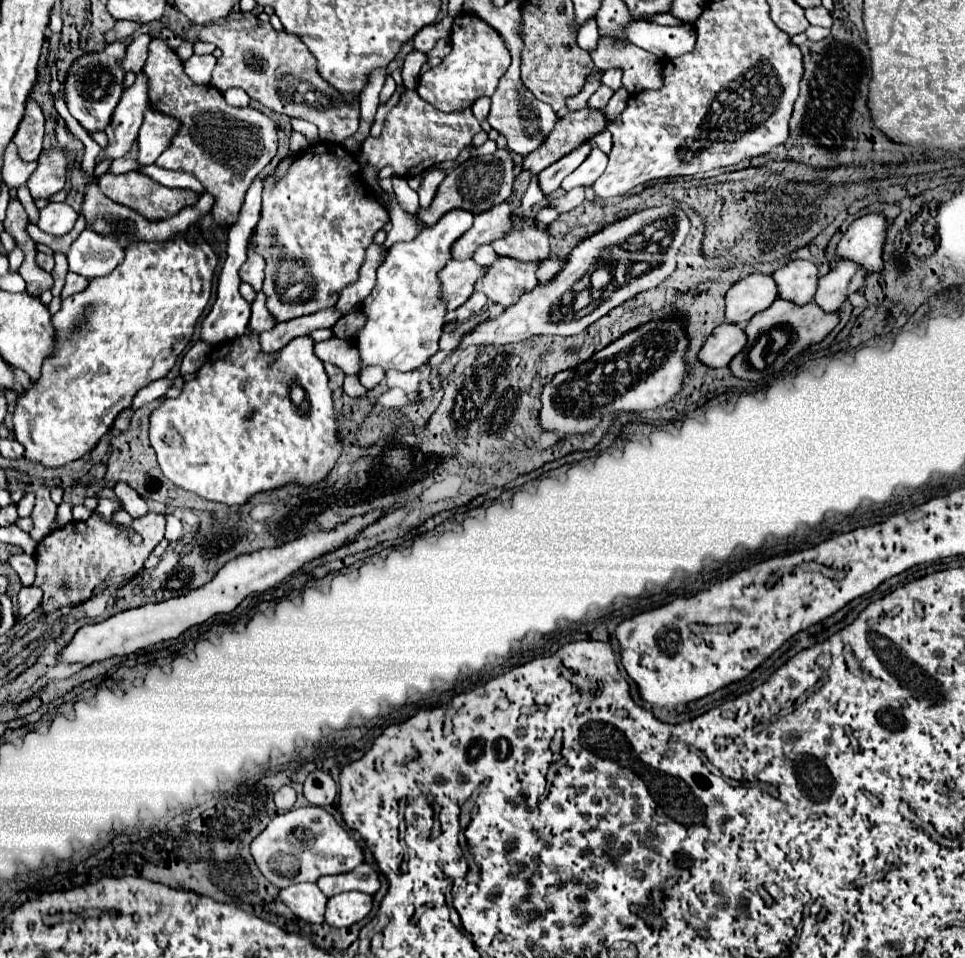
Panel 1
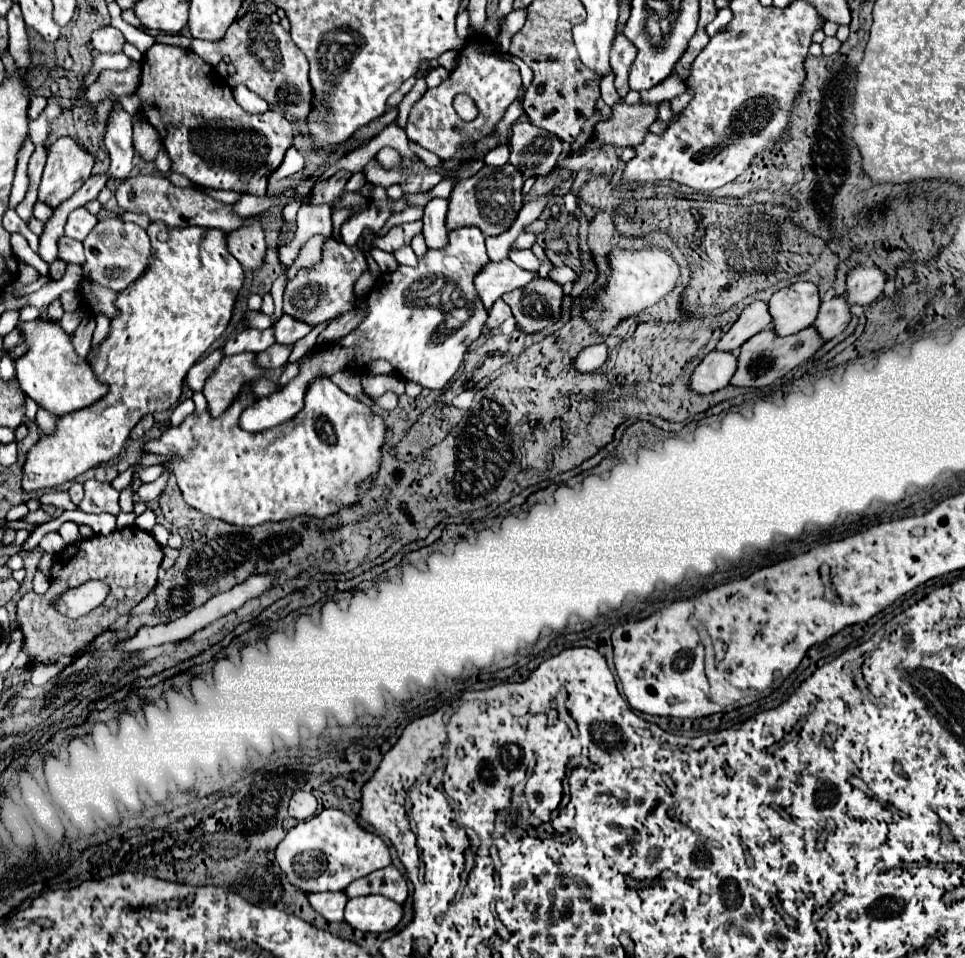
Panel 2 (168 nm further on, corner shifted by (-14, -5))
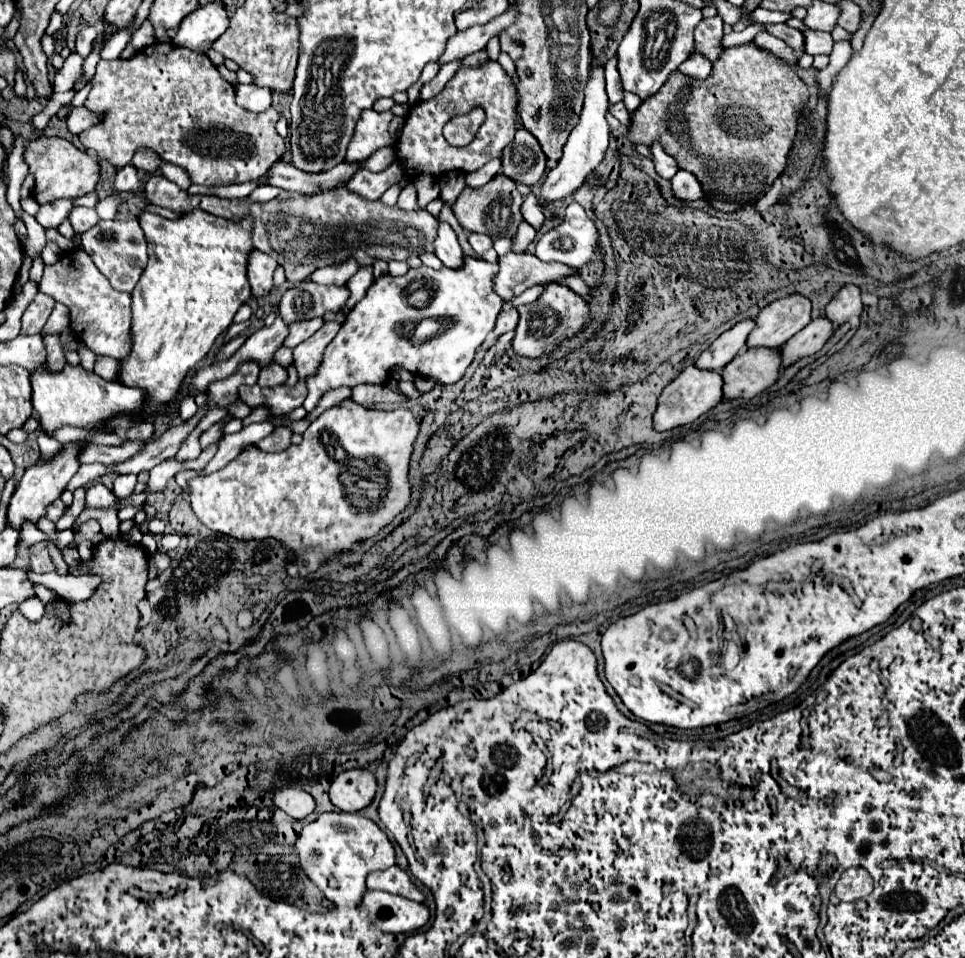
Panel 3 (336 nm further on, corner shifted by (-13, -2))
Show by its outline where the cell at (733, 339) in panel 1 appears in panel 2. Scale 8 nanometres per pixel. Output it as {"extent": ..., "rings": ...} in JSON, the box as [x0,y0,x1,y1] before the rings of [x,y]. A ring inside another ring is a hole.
{"extent":[690,352,736,394],"rings":[[[710,352],[690,376],[690,388],[696,394],[714,394],[728,386],[736,372],[736,356],[732,352]]]}

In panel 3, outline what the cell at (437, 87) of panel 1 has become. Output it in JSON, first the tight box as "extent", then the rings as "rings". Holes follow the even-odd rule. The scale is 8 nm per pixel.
{"extent":[395,59,517,177],"rings":[[[487,59],[479,67],[461,67],[439,95],[415,103],[405,119],[395,149],[399,163],[407,169],[411,177],[415,177],[417,173],[439,175],[453,169],[471,173],[483,167],[493,157],[501,157],[501,151],[513,141],[515,131],[517,131],[517,91],[507,71],[497,61]],[[477,105],[485,109],[485,121],[479,127],[475,139],[467,147],[449,145],[441,133],[443,125],[455,115],[469,113]]]}

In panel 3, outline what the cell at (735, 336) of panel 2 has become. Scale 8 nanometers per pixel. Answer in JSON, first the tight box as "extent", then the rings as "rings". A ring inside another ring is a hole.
{"extent":[697,319,755,371],"rings":[[[743,319],[739,323],[735,323],[729,331],[721,333],[697,359],[697,365],[701,369],[715,369],[721,371],[731,357],[735,357],[735,353],[739,353],[745,347],[745,341],[749,337],[749,333],[753,331],[755,321],[753,319]]]}

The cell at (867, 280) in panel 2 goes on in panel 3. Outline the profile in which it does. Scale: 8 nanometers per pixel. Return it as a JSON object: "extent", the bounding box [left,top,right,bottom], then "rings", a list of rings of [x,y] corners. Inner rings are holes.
{"extent":[825,285,863,327],"rings":[[[845,285],[839,289],[839,293],[831,299],[831,303],[825,307],[825,315],[833,321],[835,327],[849,321],[851,315],[861,315],[863,303],[861,303],[861,289],[857,285]]]}

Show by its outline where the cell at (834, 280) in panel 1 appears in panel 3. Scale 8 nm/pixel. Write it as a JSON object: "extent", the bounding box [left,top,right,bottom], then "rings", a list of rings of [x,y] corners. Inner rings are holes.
{"extent":[781,315,835,367],"rings":[[[825,315],[813,319],[807,327],[803,327],[799,333],[795,333],[795,337],[791,337],[791,341],[787,341],[787,345],[781,347],[783,367],[795,363],[801,357],[817,353],[827,343],[827,339],[833,335],[833,331],[835,331],[835,327]]]}

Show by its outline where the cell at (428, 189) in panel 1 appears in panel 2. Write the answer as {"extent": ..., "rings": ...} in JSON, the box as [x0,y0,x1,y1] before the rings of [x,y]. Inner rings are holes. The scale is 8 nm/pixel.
{"extent":[424,198,448,248],"rings":[[[434,198],[424,208],[424,240],[428,248],[446,248],[448,244],[448,228],[446,228],[446,210],[448,200]]]}

